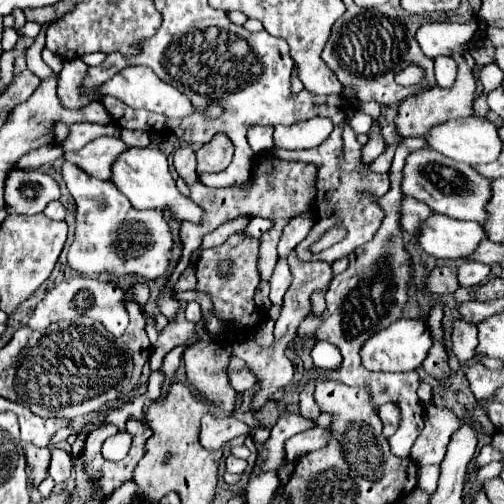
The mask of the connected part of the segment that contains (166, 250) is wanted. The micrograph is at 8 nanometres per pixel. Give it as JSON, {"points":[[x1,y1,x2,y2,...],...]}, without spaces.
{"points":[[72,162,62,164,62,178,76,200,76,234,68,252,68,264,72,270,88,276,96,274,116,274,116,276,142,276,158,278,166,272,168,256,172,248,172,236,164,214,142,214,130,206,128,198,112,182,96,180,90,174,84,174]]}

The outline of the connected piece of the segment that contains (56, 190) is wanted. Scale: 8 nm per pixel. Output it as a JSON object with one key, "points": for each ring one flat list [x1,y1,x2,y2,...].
{"points":[[16,168,6,178,4,198,6,198,8,214,38,214,52,200,60,198,60,186,58,186,58,182,50,174,46,174,42,170,20,170,20,168]]}

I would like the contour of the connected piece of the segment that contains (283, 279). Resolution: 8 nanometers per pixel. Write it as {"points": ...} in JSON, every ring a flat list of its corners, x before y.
{"points":[[278,260,276,270,274,270,272,278,270,278,270,302,274,306,282,304,282,296,288,290,290,280,292,280,292,276,290,276,290,270,288,270,288,262,286,260]]}

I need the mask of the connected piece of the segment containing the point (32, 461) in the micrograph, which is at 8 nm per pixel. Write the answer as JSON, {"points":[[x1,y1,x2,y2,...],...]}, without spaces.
{"points":[[28,444,26,446,26,460,28,460,28,466,32,468,32,480,36,484,40,484,48,476,50,448,38,448,38,446]]}

